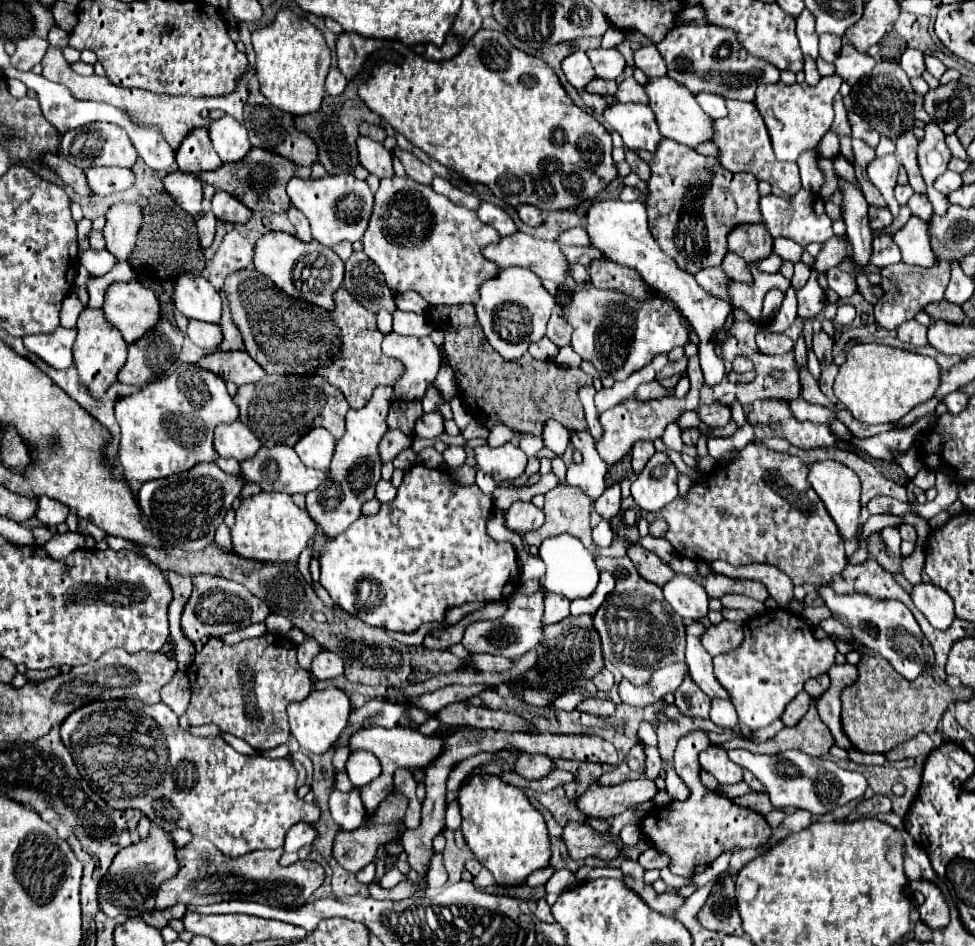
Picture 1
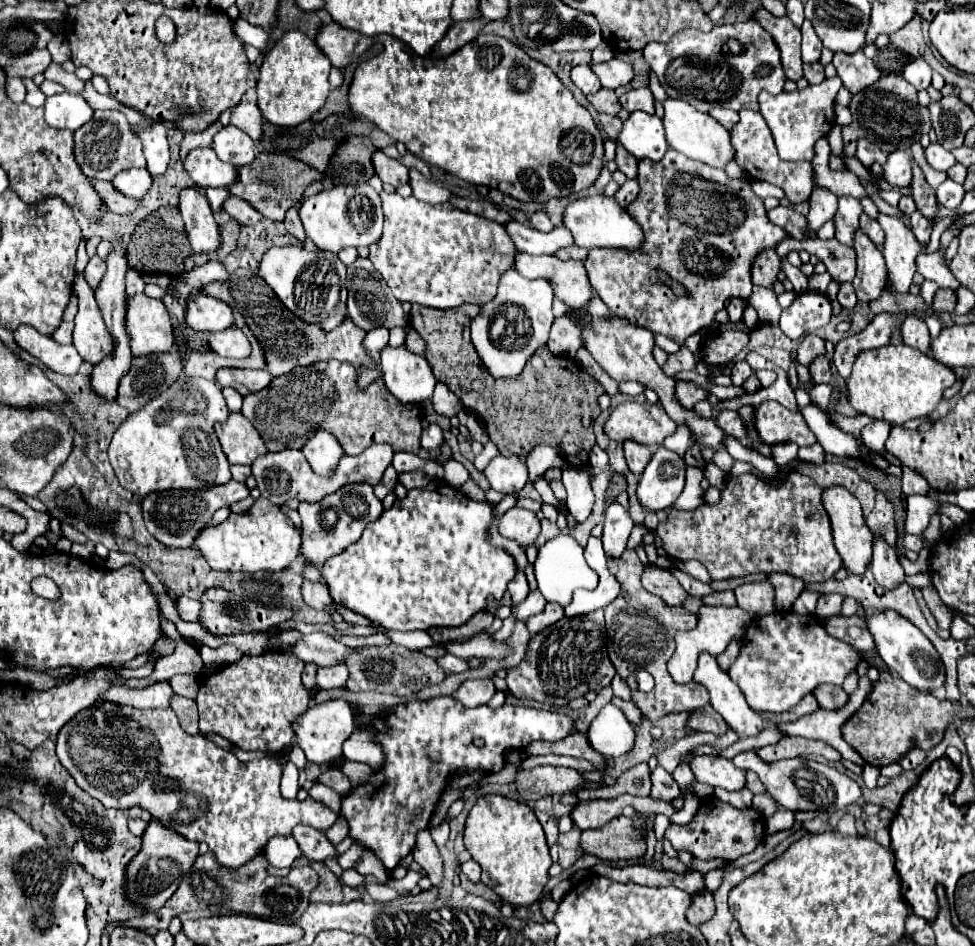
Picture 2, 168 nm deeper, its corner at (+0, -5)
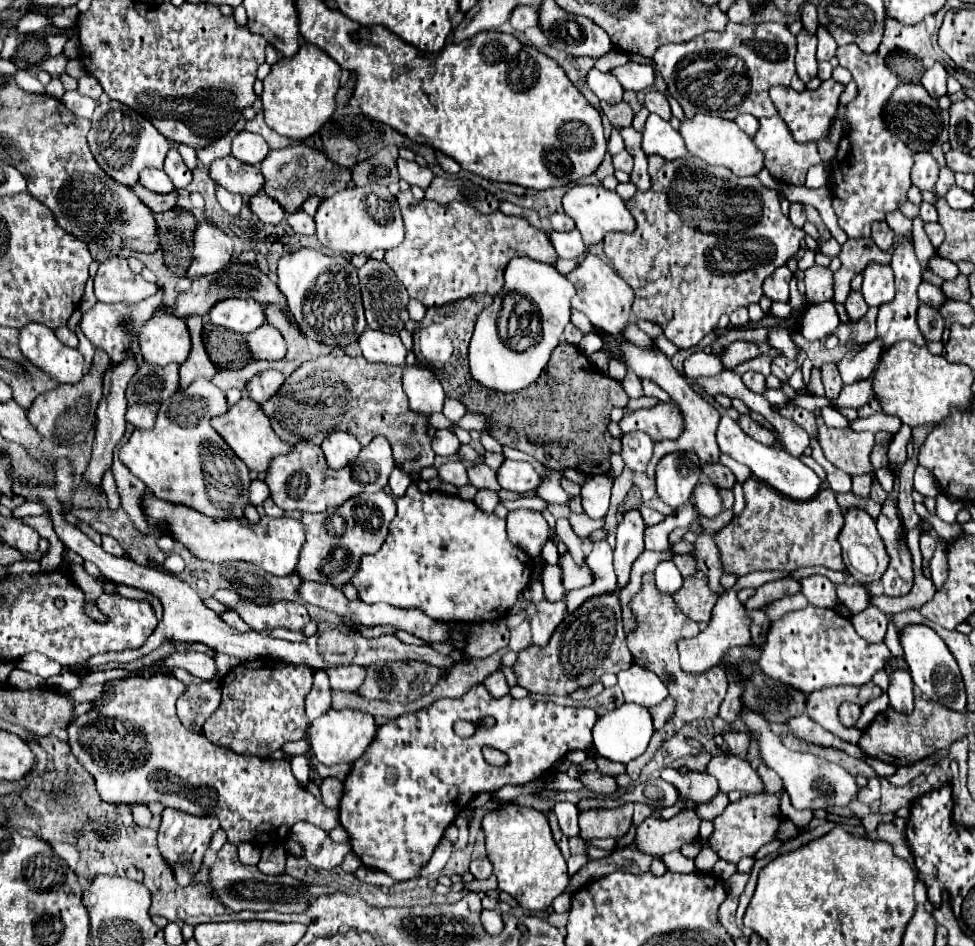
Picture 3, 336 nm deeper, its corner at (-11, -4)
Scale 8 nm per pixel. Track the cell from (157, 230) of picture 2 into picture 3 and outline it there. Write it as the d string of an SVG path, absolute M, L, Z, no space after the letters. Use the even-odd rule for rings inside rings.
M181 208L169 210L157 214L157 224L167 268L177 276L185 276L193 258L193 230L197 228L195 216Z

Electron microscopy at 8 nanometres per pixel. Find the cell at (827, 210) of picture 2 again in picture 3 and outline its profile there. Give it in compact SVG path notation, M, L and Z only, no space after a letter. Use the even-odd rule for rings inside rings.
M691 154L679 160L649 156L649 166L651 188L647 192L637 192L627 202L627 210L637 222L635 232L607 234L603 240L605 254L613 262L617 274L635 292L635 318L657 322L677 348L691 348L715 330L723 314L759 302L763 296L763 280L799 252L805 232L797 230L791 220L783 216L779 194L765 188L757 178L733 176L727 168L713 168Z

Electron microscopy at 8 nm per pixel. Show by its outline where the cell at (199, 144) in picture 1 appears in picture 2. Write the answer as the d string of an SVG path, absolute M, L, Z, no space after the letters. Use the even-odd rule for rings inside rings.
M198 147L188 153L184 167L188 175L192 177L198 187L208 189L208 187L228 187L236 181L236 167L222 163L214 149L210 147Z

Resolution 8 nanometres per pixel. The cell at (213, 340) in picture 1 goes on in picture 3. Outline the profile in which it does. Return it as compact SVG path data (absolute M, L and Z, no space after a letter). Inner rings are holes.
M269 324L251 332L251 336L247 336L247 346L255 360L281 360L287 354L287 344L281 332Z

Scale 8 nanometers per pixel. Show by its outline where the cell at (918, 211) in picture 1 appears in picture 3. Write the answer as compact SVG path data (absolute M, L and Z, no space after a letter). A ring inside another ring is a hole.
M933 222L933 224L925 224L925 232L927 232L927 236L929 236L931 244L933 244L935 248L939 248L939 246L941 246L941 242L943 242L943 238L945 238L943 228L941 228L937 222Z

